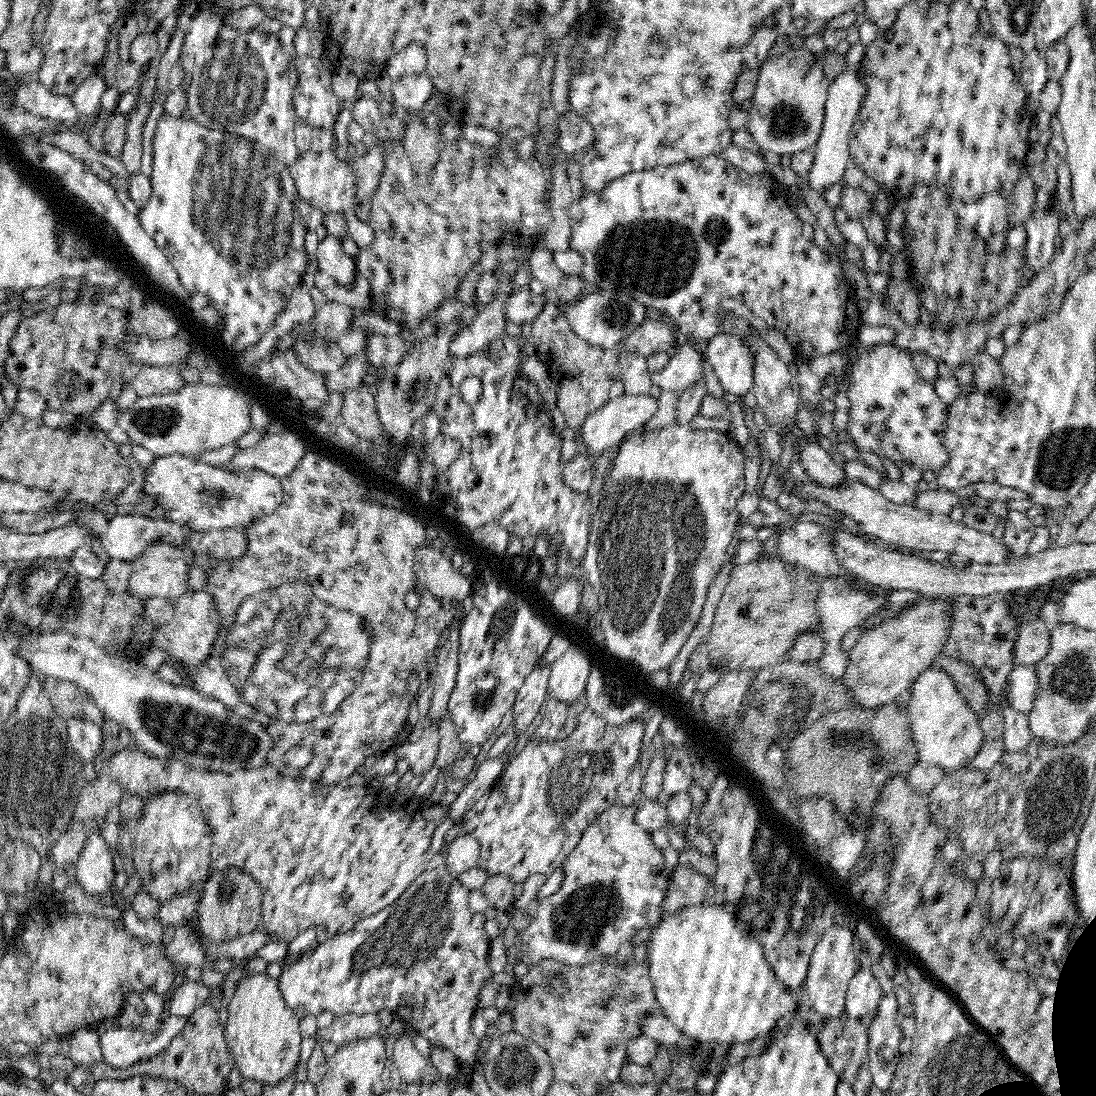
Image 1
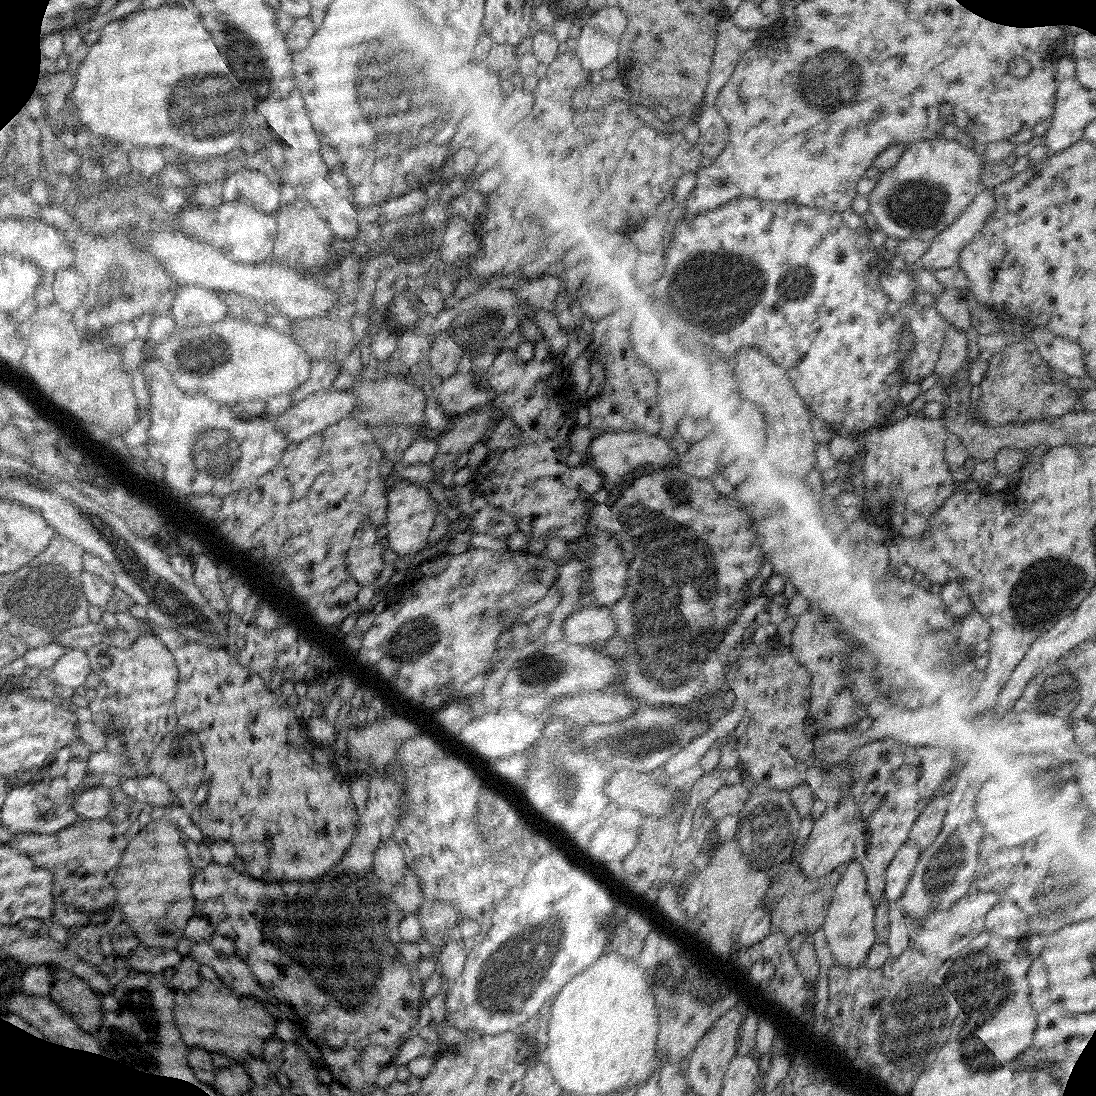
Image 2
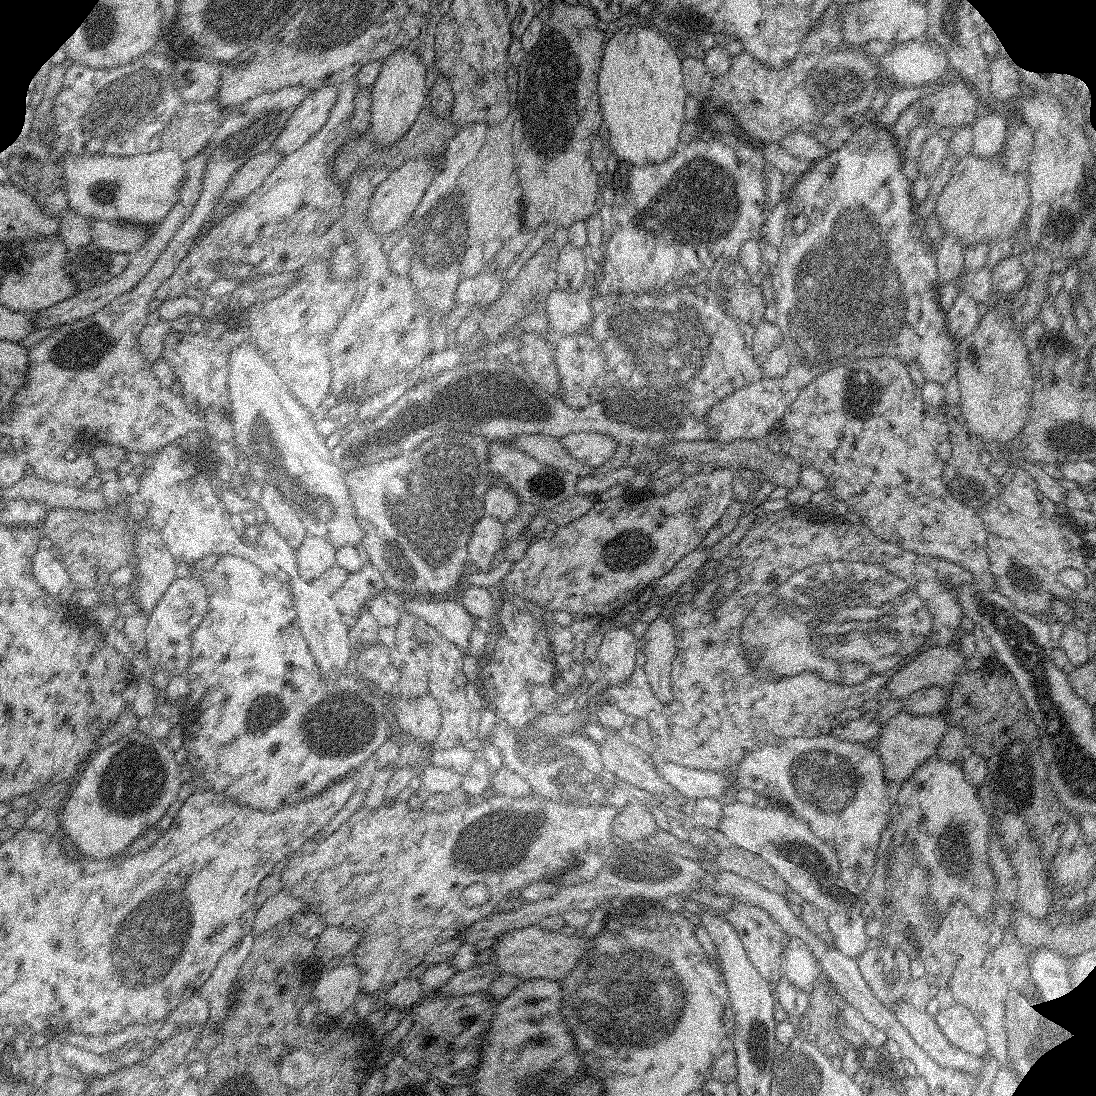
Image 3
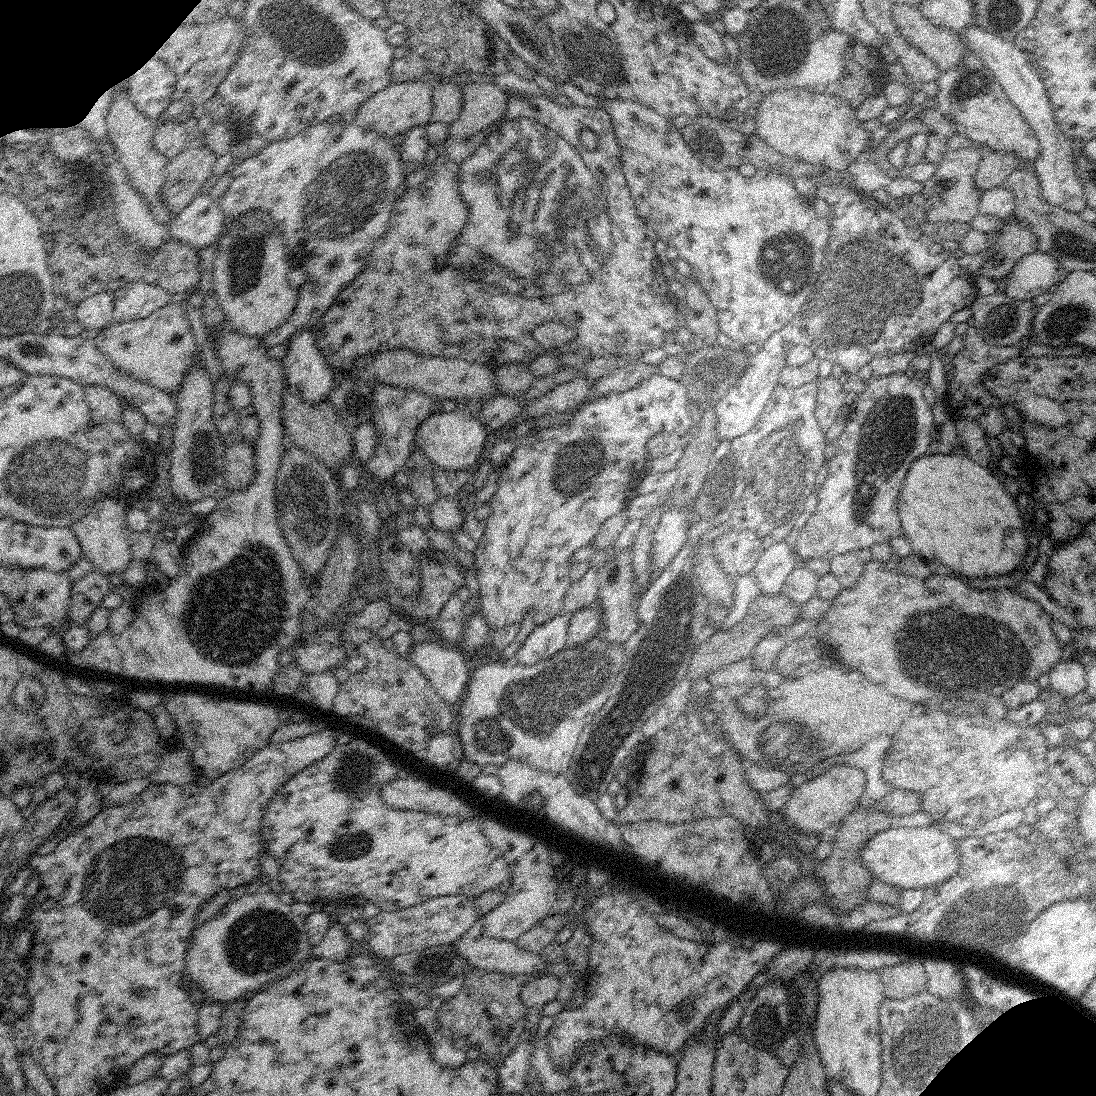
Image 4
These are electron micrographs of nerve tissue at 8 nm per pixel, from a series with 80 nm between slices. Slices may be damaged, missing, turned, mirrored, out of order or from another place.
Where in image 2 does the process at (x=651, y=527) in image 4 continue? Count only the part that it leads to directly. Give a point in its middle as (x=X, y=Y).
(x=607, y=706)

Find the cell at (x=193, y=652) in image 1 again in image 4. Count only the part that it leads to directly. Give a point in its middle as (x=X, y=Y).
(x=481, y=104)

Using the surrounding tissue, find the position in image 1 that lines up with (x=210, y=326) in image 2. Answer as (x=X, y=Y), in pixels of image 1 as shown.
(x=164, y=393)

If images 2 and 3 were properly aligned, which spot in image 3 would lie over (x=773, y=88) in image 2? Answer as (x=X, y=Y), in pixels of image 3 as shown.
(x=198, y=935)

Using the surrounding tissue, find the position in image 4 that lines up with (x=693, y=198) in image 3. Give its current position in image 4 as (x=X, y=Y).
(x=888, y=445)

